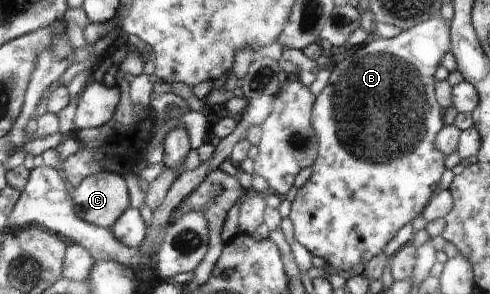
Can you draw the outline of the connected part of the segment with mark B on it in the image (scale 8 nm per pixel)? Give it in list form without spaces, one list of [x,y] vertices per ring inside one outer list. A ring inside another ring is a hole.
[[[431,17],[418,26],[405,29],[397,37],[383,38],[373,36],[365,45],[355,49],[351,55],[347,55],[340,63],[329,64],[330,75],[327,86],[319,93],[313,109],[313,124],[318,132],[318,159],[314,163],[313,174],[310,179],[297,191],[295,199],[292,201],[289,218],[291,219],[295,231],[295,239],[311,253],[317,257],[323,257],[326,263],[333,265],[339,271],[353,271],[358,265],[365,265],[371,257],[375,257],[389,241],[395,237],[395,233],[413,217],[422,215],[423,207],[429,203],[431,195],[439,191],[439,179],[441,173],[445,171],[445,155],[439,151],[437,135],[441,133],[439,129],[443,127],[443,115],[439,109],[439,102],[435,101],[437,86],[435,85],[435,71],[441,65],[443,55],[449,51],[449,25],[443,21],[442,17]]]

